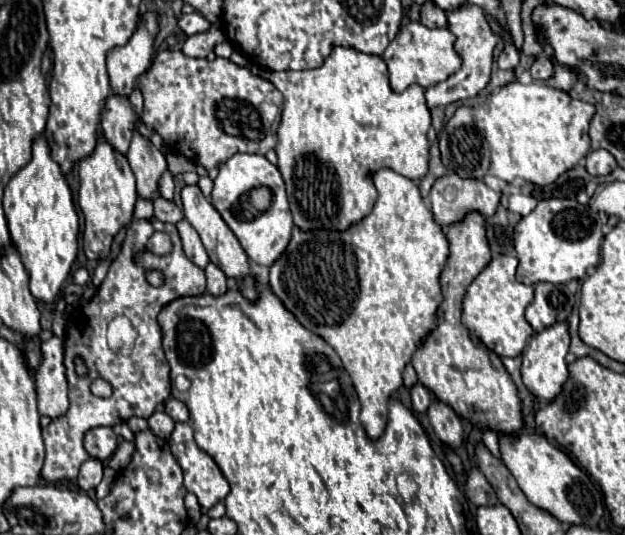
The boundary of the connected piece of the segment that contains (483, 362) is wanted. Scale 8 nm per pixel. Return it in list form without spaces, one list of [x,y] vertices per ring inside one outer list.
[[[468,213],[462,221],[446,227],[450,241],[450,255],[440,273],[442,303],[438,309],[438,325],[424,337],[412,355],[418,381],[428,387],[438,399],[450,405],[458,415],[470,419],[480,429],[492,427],[500,431],[520,431],[522,413],[516,387],[504,369],[500,357],[488,347],[470,337],[470,331],[462,325],[462,299],[468,283],[490,263],[490,247],[486,239],[486,219],[482,213]]]

